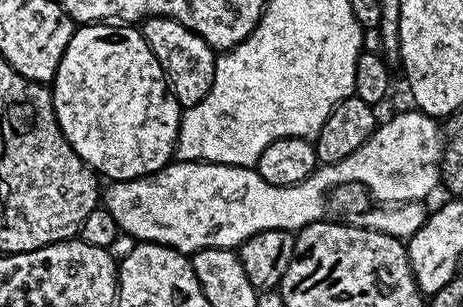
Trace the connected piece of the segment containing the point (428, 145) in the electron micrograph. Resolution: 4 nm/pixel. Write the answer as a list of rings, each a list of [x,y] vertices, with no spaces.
[[[417,110],[402,112],[391,120],[377,125],[374,133],[344,162],[323,164],[304,182],[292,186],[272,186],[260,178],[257,167],[241,168],[235,164],[208,164],[200,160],[178,160],[138,180],[115,180],[104,192],[104,207],[116,218],[119,229],[138,242],[163,244],[183,254],[193,254],[209,248],[237,249],[248,238],[268,230],[297,233],[299,228],[323,219],[327,215],[328,197],[341,184],[358,184],[375,201],[386,206],[422,202],[426,195],[440,184],[440,169],[444,151],[444,132],[439,121]]]

